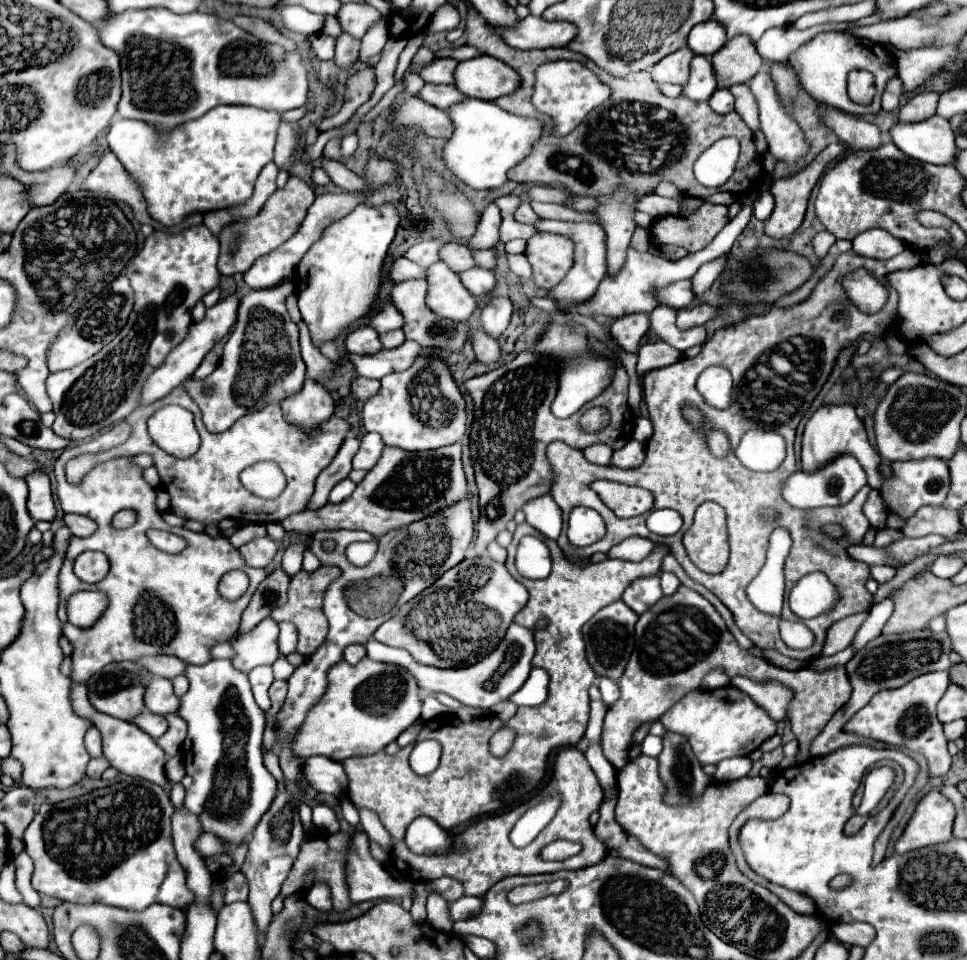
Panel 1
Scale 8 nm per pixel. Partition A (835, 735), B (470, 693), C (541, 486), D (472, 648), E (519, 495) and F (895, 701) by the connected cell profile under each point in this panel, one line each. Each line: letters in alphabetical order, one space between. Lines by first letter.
A
B
C E
D
F

